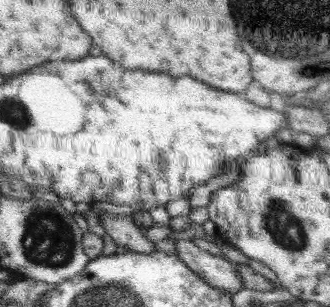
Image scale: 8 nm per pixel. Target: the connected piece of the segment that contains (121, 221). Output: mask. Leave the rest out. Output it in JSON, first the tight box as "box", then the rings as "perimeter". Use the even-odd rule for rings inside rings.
{"box":[99,212,154,254],"perimeter":[[[100,212],[99,224],[118,246],[126,246],[130,252],[152,254],[154,242],[144,237],[143,230],[127,216],[117,216],[111,212]]]}

